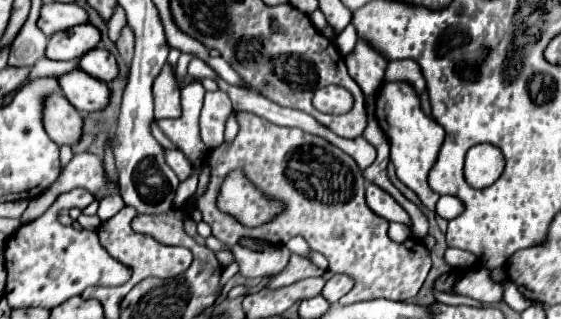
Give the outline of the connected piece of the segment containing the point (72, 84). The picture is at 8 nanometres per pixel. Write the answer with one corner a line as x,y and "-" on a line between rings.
68,71
64,75
56,77
64,97
80,111
80,113
90,113
104,109
110,97
110,91
106,83
90,77
88,73
82,71

